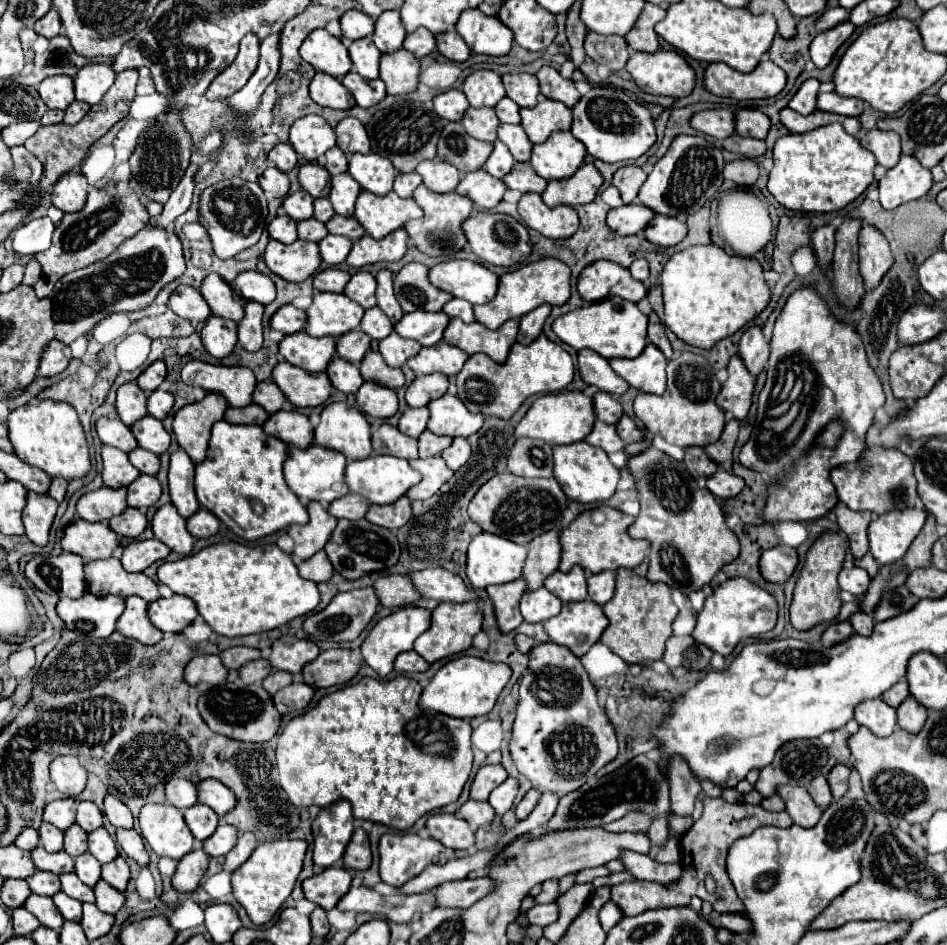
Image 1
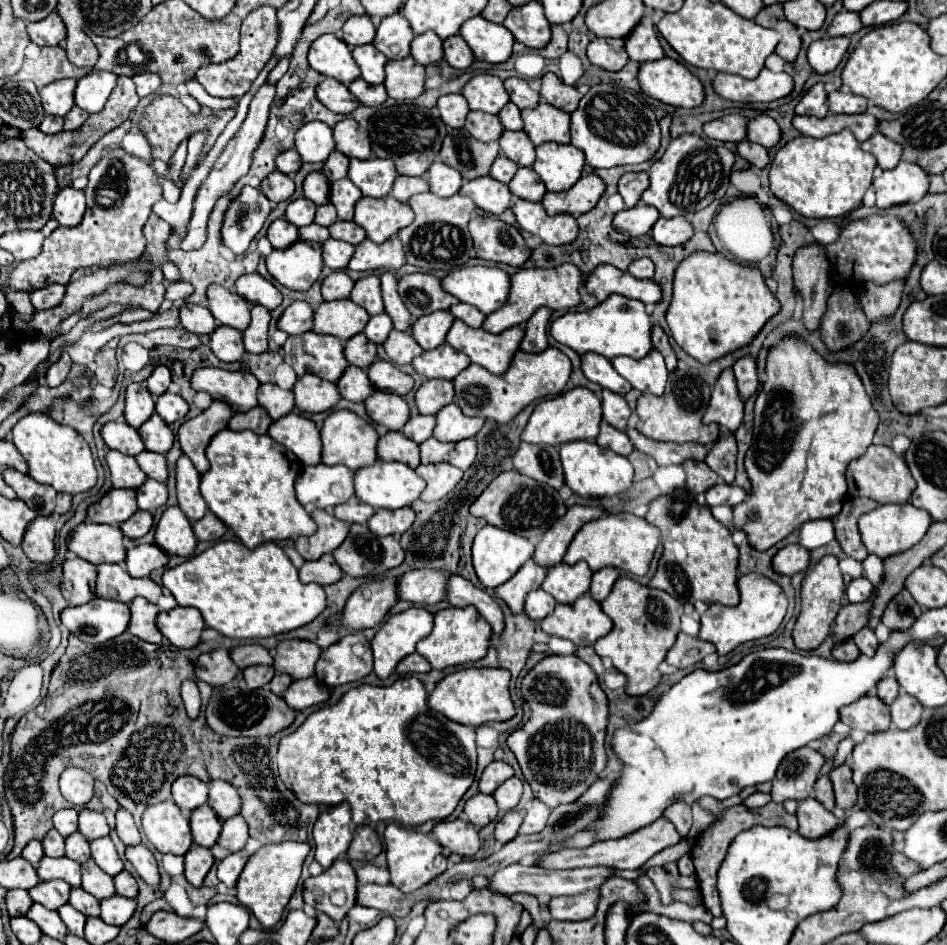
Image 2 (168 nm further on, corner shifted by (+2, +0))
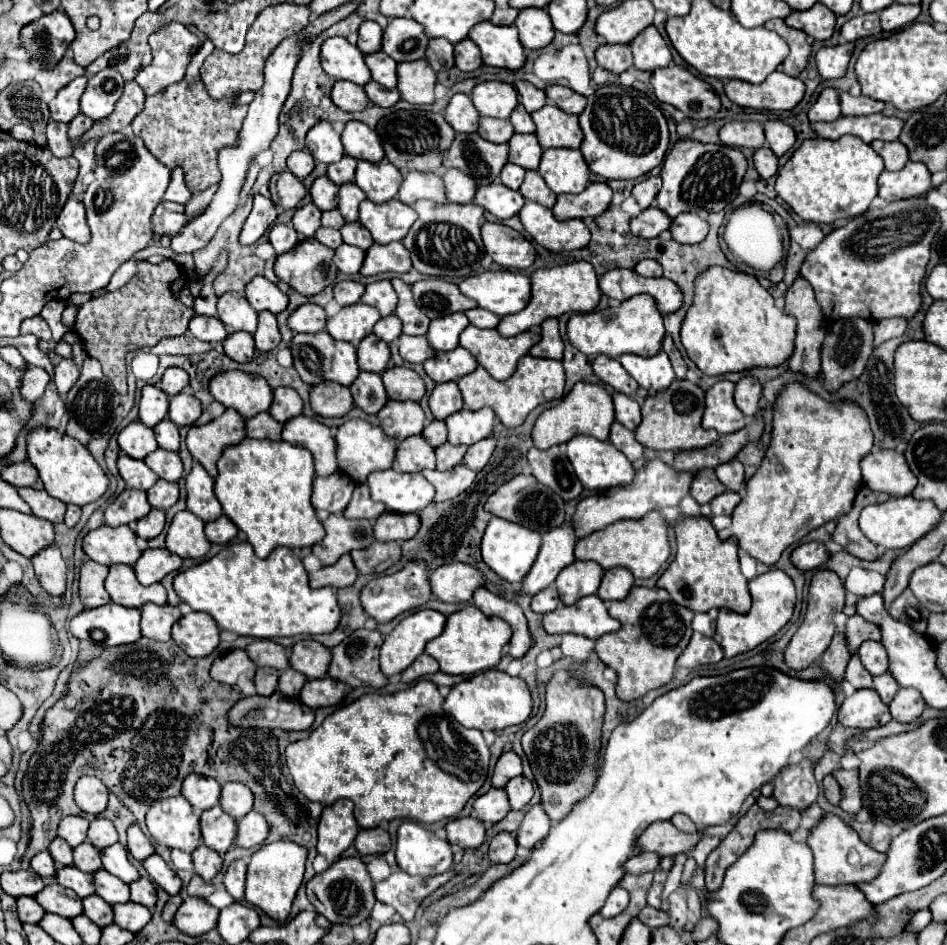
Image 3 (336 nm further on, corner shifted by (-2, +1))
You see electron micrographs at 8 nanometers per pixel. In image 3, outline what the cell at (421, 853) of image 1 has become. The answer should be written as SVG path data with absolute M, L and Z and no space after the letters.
M403 822L397 830L397 864L411 876L437 876L451 868L453 852L447 840L437 838L433 832L425 830L417 822Z

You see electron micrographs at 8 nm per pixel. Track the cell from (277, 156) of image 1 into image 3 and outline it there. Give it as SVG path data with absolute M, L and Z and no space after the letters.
M301 150L301 152L293 152L287 160L287 168L299 178L303 180L305 176L309 176L315 168L315 160L313 156L307 152L307 150Z

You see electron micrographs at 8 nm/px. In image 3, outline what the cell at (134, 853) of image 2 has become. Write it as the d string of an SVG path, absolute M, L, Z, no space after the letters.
M153 854L149 856L145 862L143 862L145 870L149 872L149 876L169 894L169 896L177 896L183 888L183 882L181 878L167 866L167 862L159 856L159 854Z

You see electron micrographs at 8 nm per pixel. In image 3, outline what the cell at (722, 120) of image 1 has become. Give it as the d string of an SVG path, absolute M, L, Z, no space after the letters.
M729 122L721 128L719 138L725 146L741 146L741 148L751 148L759 150L765 144L765 132L759 122Z

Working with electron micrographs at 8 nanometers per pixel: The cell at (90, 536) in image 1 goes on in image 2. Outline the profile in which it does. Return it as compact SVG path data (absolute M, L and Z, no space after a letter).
M83 521L71 533L67 549L93 565L121 563L125 559L123 533L119 527Z

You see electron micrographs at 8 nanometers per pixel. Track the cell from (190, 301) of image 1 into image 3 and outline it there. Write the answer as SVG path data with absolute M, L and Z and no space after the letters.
M195 316L189 322L189 332L203 342L223 342L227 338L227 328L223 322L211 316Z

